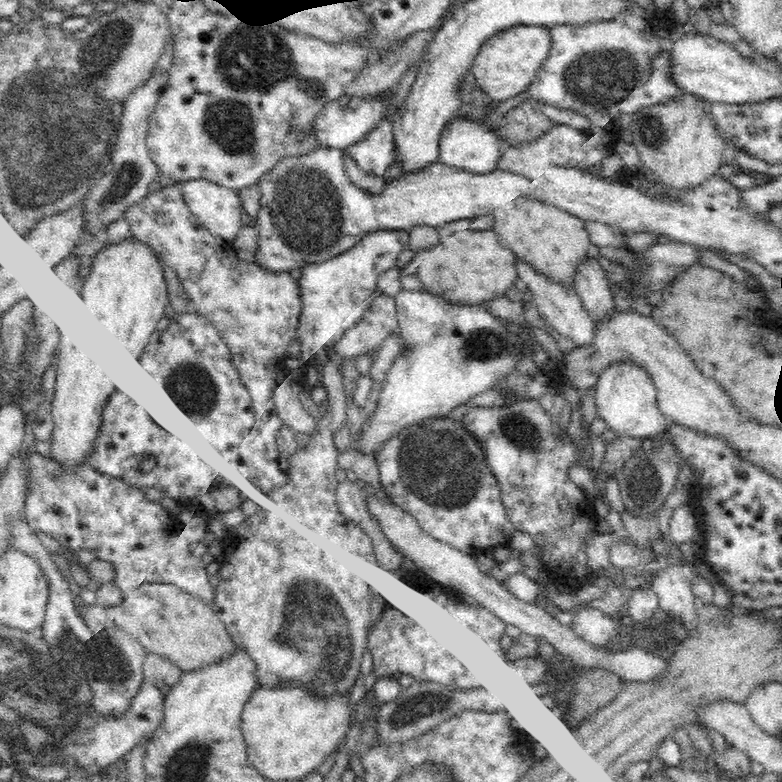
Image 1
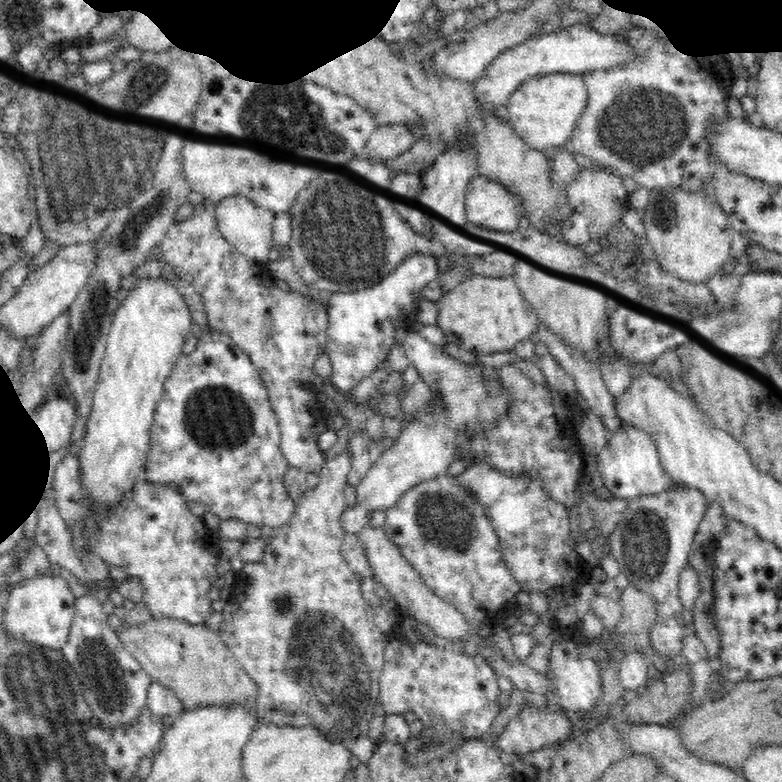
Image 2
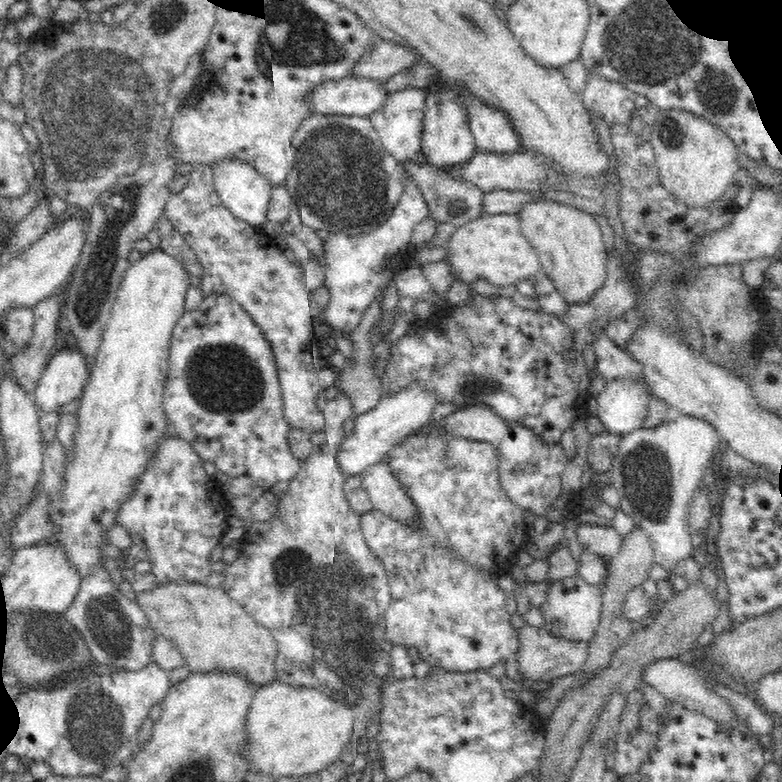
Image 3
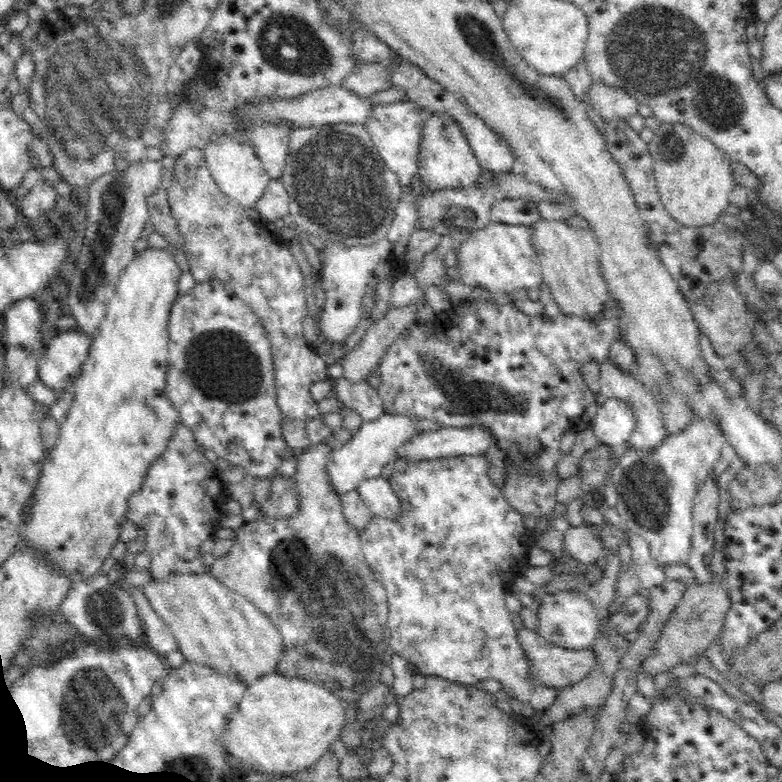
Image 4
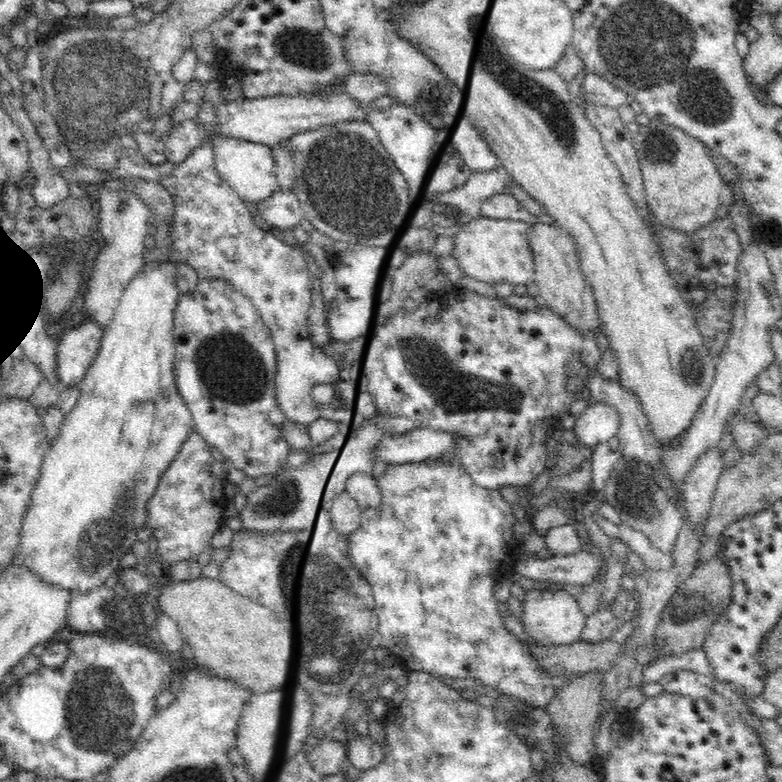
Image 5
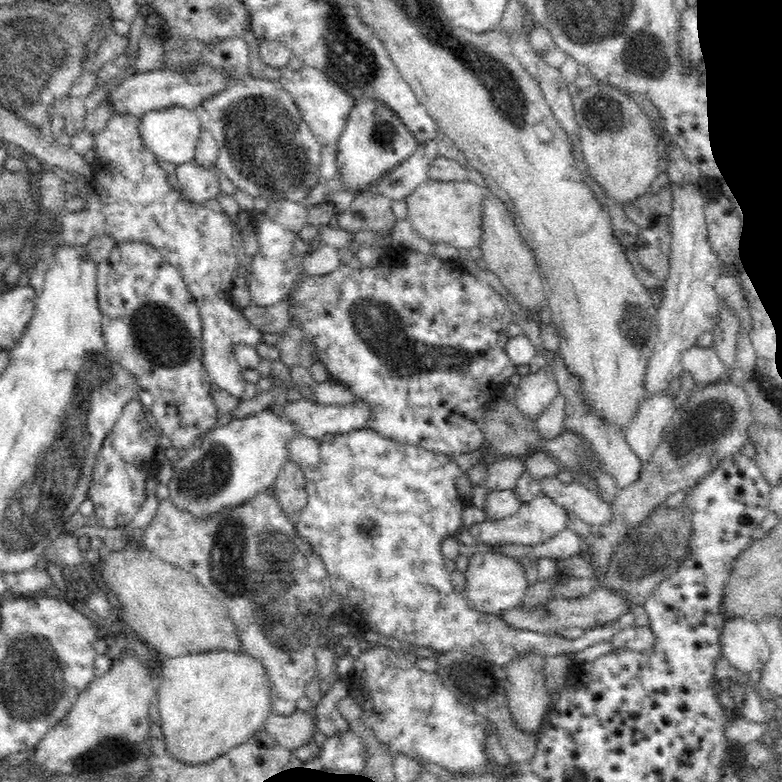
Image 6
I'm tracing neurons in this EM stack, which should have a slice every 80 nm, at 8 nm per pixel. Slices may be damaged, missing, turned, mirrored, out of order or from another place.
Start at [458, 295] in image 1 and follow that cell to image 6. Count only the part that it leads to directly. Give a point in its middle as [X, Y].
[451, 212]

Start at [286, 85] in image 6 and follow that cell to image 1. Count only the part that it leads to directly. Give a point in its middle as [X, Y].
[375, 153]

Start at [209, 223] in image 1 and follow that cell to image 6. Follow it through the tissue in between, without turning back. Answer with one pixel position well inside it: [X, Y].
[172, 133]

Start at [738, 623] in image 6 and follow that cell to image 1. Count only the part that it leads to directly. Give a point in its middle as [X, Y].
[771, 705]

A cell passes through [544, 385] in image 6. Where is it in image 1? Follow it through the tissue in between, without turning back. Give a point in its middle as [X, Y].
[625, 399]

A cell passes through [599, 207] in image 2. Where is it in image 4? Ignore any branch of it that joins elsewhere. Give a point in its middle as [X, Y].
[607, 101]

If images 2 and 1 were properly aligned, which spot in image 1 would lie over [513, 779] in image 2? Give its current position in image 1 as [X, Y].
[503, 736]

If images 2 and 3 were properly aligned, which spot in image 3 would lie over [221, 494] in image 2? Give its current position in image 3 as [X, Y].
[228, 454]

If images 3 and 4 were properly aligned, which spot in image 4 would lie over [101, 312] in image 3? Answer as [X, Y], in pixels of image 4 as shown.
[100, 301]

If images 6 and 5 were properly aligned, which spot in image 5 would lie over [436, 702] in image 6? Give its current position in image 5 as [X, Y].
[481, 736]

